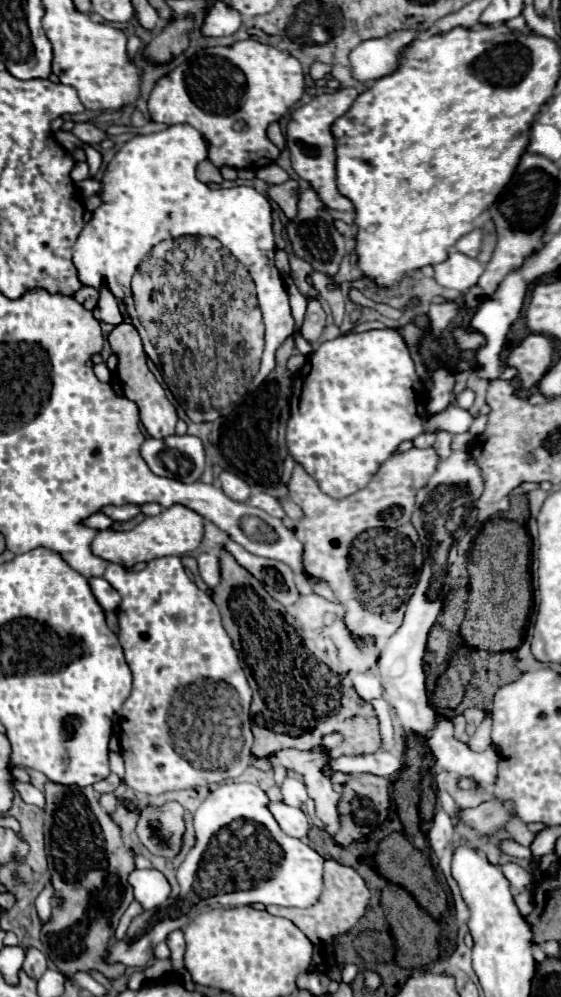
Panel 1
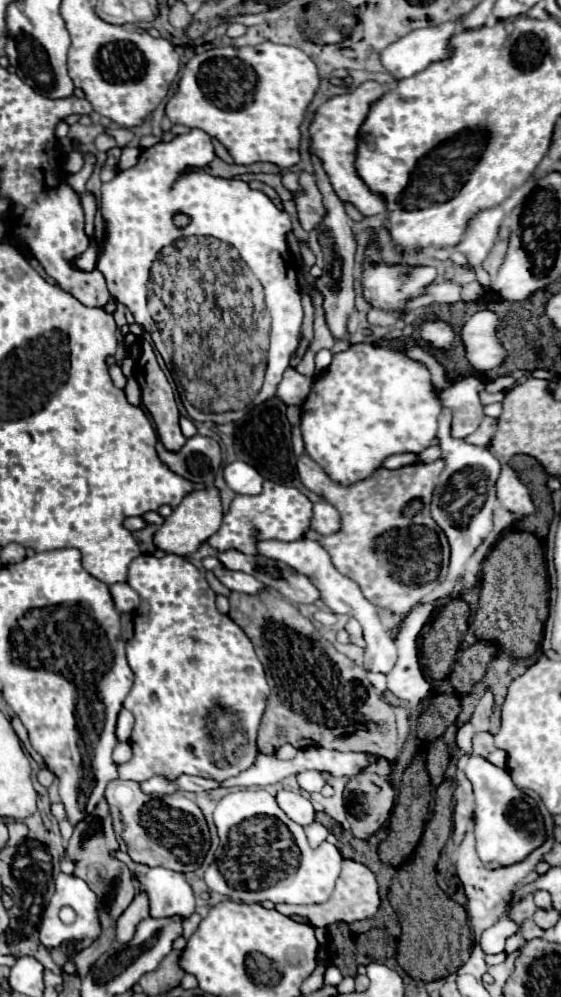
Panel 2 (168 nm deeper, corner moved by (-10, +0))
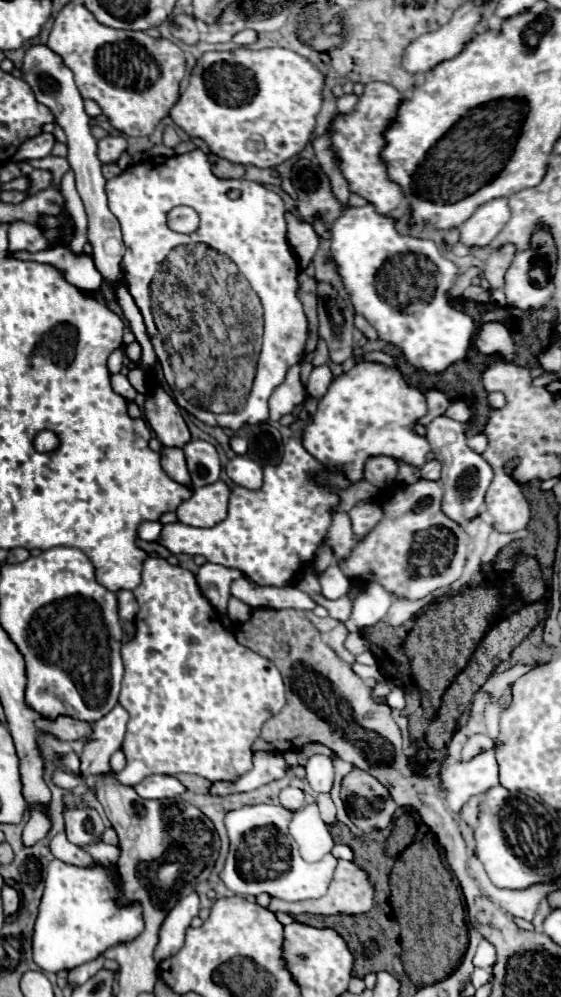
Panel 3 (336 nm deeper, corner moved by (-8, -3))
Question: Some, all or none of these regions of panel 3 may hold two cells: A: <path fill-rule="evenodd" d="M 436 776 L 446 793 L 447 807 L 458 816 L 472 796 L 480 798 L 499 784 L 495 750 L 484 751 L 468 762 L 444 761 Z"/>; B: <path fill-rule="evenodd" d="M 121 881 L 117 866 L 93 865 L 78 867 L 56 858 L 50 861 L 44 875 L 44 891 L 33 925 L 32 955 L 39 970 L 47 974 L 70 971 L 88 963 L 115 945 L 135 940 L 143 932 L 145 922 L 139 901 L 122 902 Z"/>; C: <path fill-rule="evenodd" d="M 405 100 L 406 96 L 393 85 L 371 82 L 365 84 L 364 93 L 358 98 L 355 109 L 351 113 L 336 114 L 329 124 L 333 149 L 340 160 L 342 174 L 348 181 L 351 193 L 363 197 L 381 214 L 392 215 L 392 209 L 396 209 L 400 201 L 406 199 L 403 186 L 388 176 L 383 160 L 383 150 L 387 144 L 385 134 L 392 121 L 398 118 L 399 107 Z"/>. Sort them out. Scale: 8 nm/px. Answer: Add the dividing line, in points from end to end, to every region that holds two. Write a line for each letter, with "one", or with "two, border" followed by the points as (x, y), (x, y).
A: one
B: one
C: one

